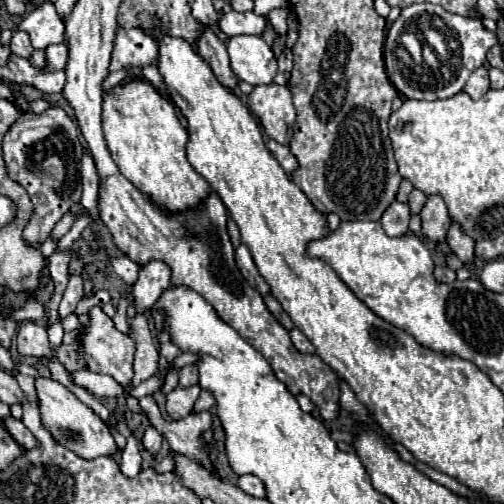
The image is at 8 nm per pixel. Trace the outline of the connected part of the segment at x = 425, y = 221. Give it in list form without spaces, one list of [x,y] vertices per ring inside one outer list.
[[[429,196],[421,210],[421,232],[429,242],[443,242],[451,226],[451,216],[441,196]]]

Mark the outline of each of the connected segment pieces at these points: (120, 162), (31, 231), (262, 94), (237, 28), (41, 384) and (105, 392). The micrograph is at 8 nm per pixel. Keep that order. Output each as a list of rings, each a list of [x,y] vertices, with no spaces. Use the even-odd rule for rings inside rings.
[[[131,80],[127,84],[117,84],[103,94],[103,136],[121,174],[129,182],[133,182],[145,196],[149,196],[149,200],[155,202],[163,212],[183,212],[189,208],[197,208],[209,196],[209,184],[187,162],[185,148],[189,142],[189,134],[181,126],[173,102],[163,98],[149,82]]]
[[[59,106],[47,108],[41,114],[23,112],[3,138],[3,154],[9,176],[27,190],[33,202],[33,216],[23,230],[23,240],[39,248],[49,238],[55,222],[81,200],[83,144],[79,126]]]
[[[257,86],[247,96],[247,106],[269,138],[279,144],[289,144],[289,138],[293,136],[295,108],[287,86]]]
[[[227,12],[221,20],[219,26],[227,36],[241,36],[241,34],[263,34],[267,28],[269,20],[267,16],[259,16],[255,12]]]
[[[37,376],[35,378],[35,390],[37,390],[37,398],[39,398],[41,422],[63,448],[75,452],[77,456],[81,456],[85,460],[117,454],[117,444],[115,444],[107,424],[93,410],[89,410],[83,404],[81,404],[81,410],[77,410],[77,404],[73,404],[75,396],[65,386],[61,386],[59,382],[55,382],[51,378]],[[67,432],[75,432],[75,434],[67,434]]]
[[[75,370],[71,374],[73,382],[77,386],[83,386],[85,390],[89,390],[91,394],[99,396],[99,398],[121,398],[121,396],[127,396],[127,392],[109,376],[103,376],[103,374],[93,374],[91,370]]]

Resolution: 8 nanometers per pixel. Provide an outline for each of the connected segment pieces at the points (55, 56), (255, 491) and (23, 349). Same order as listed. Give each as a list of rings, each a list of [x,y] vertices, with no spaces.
[[[51,44],[47,46],[47,66],[45,70],[63,70],[69,58],[69,48],[67,44]]]
[[[239,476],[239,484],[237,484],[245,494],[255,496],[255,498],[265,498],[265,486],[257,476]]]
[[[25,322],[17,336],[17,350],[21,356],[47,358],[51,354],[49,340],[47,340],[47,328],[35,322]]]

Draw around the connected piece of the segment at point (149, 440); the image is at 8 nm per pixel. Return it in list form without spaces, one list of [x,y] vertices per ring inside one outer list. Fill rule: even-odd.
[[[153,426],[145,430],[145,436],[143,436],[143,446],[145,450],[151,454],[151,456],[157,456],[159,450],[161,450],[161,442],[163,442],[163,434],[157,432]]]

